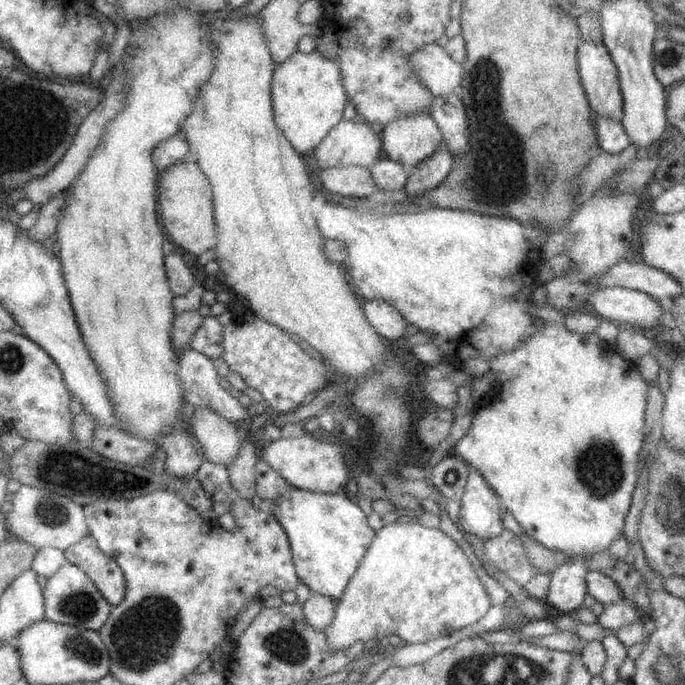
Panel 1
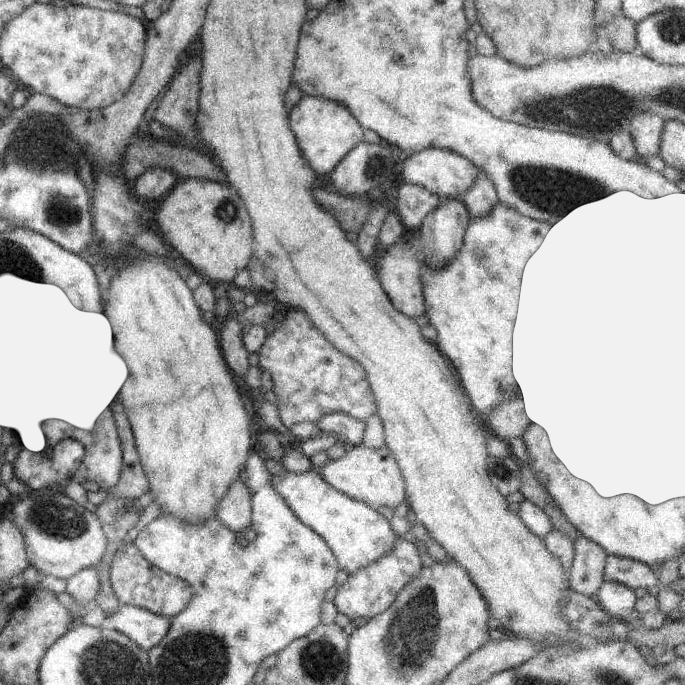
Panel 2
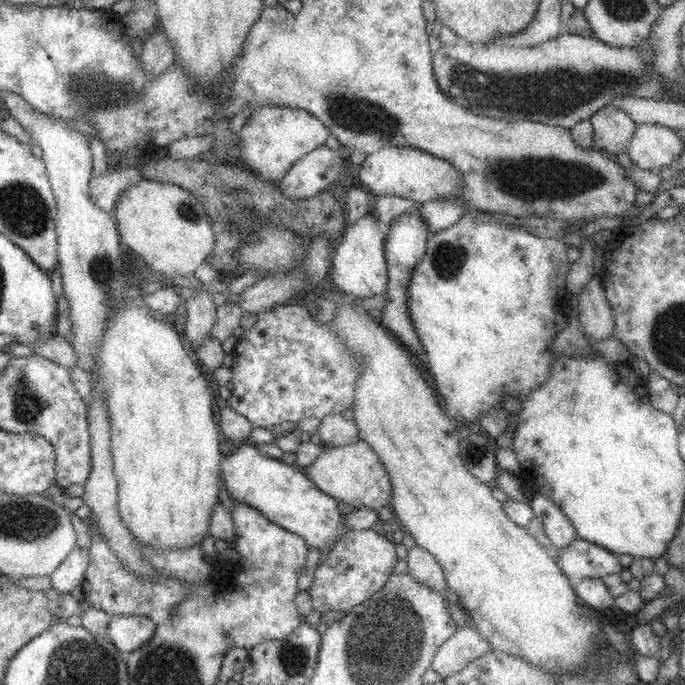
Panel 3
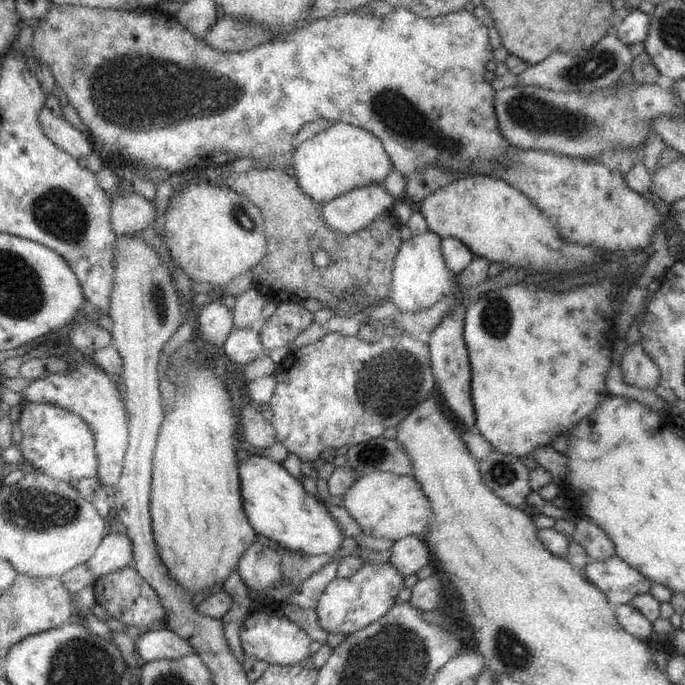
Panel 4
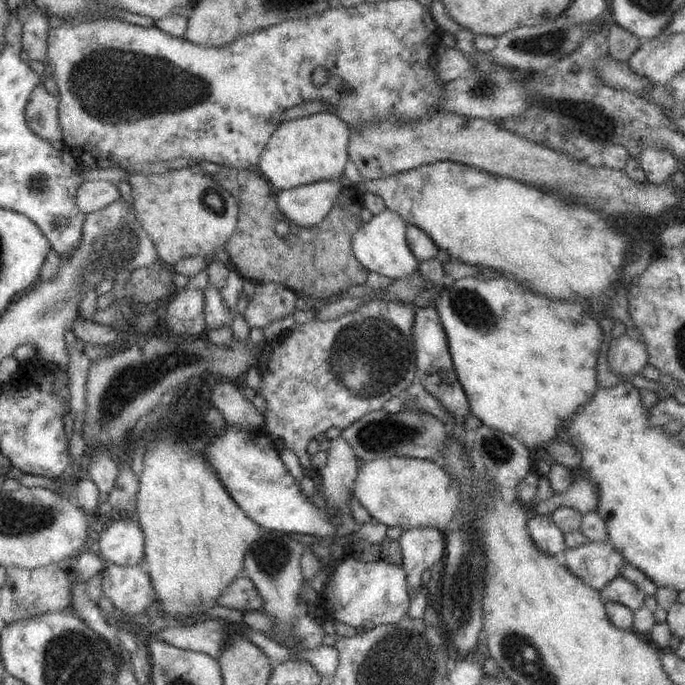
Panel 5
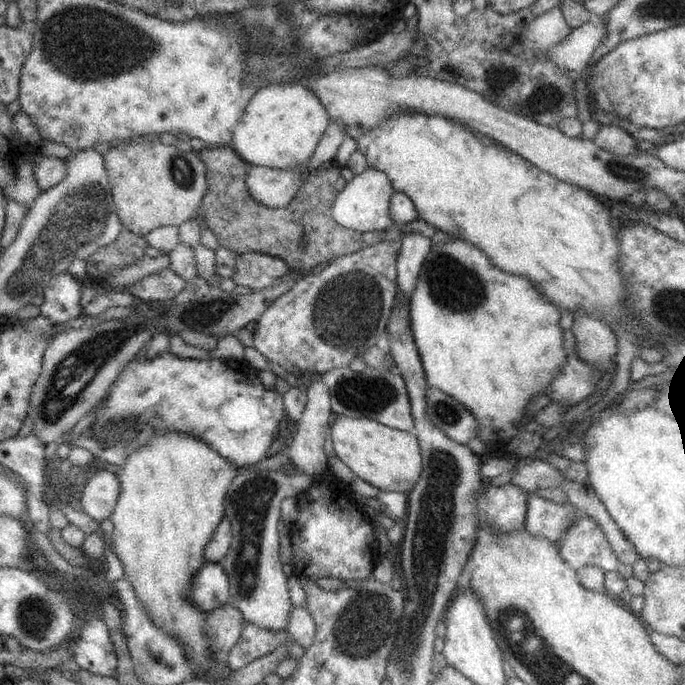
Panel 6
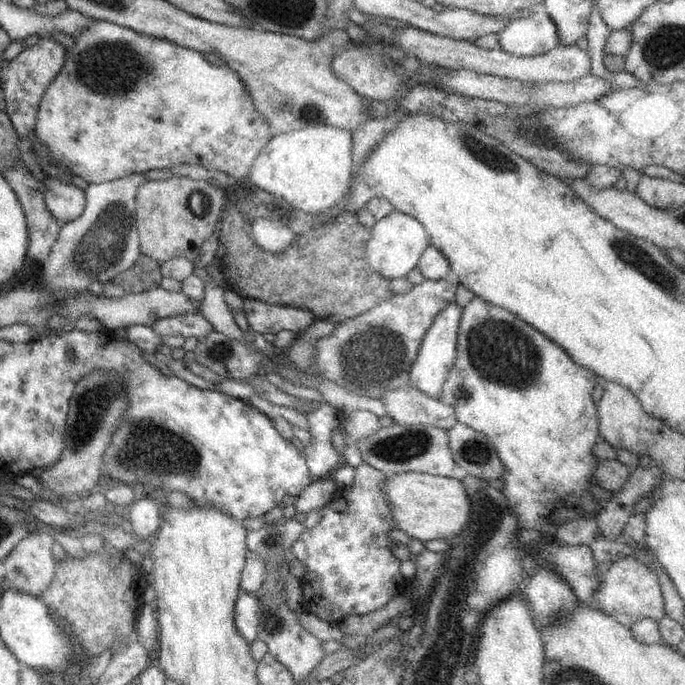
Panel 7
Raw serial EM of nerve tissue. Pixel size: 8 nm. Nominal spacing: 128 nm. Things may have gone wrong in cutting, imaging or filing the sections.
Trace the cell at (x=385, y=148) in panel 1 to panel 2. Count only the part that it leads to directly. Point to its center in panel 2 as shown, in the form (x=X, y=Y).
(x=448, y=175)

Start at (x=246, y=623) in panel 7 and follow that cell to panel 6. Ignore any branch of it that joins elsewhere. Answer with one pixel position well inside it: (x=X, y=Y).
(x=210, y=588)

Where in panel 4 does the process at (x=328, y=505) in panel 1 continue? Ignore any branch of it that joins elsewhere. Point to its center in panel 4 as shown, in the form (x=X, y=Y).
(x=276, y=505)

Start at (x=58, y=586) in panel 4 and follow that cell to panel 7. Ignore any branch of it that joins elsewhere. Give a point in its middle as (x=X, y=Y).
(x=29, y=567)

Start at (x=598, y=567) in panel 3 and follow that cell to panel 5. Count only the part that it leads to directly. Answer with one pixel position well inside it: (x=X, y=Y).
(x=596, y=563)

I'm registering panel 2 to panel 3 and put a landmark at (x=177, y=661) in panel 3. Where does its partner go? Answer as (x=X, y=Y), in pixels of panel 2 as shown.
(x=197, y=662)

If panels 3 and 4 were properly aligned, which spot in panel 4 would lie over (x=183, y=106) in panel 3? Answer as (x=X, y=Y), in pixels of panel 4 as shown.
(x=241, y=109)

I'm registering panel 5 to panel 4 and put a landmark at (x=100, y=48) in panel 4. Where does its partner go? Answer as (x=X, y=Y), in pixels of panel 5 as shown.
(x=89, y=49)

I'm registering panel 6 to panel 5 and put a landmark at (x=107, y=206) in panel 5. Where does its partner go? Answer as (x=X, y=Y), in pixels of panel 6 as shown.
(x=77, y=177)

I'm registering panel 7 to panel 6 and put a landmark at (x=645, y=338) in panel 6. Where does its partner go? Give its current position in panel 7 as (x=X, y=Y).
(x=673, y=388)

